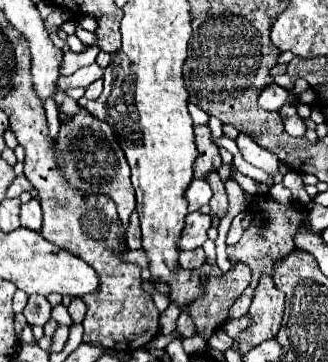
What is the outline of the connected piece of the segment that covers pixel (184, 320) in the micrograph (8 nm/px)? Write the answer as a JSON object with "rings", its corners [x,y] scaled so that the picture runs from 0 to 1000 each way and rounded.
{"rings":[[[567,851],[555,856],[555,867],[543,873],[543,906],[537,906],[561,934],[579,934],[598,923],[598,906],[591,906],[591,890],[579,878],[579,867],[567,862]]]}

